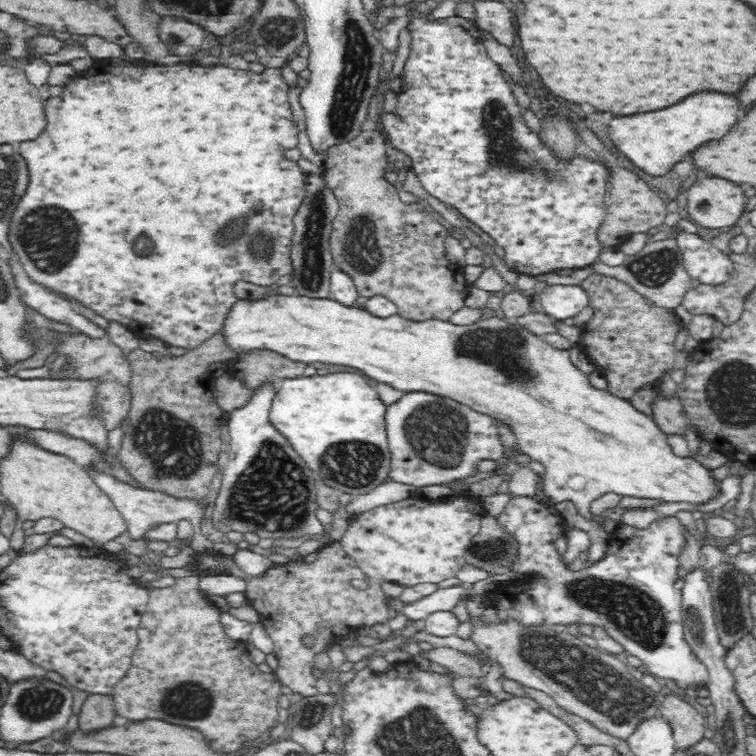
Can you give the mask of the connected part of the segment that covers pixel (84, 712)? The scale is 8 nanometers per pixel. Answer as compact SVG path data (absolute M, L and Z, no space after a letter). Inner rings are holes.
M90 695L78 714L78 728L82 732L104 730L114 724L114 706L110 695Z

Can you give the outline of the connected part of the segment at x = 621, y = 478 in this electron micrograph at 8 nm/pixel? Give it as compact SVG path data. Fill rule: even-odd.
M270 296L266 300L258 300L258 302L248 302L237 300L238 304L234 304L234 308L228 312L226 316L226 322L224 322L222 328L225 334L226 342L234 349L238 350L238 354L246 350L252 350L252 348L268 348L268 350L274 350L274 352L280 352L284 356L288 356L290 360L302 360L302 362L324 362L324 364L338 364L338 366L352 366L352 368L358 368L362 370L366 376L378 380L378 382L384 382L396 390L402 390L402 392L430 392L430 394L436 394L436 396L446 396L446 398L452 398L464 406L470 406L472 410L480 414L488 414L488 416L494 416L496 421L500 420L499 423L508 425L514 438L516 439L515 452L528 454L533 461L542 463L542 466L546 470L546 476L543 482L543 489L547 496L550 496L554 500L554 504L560 503L564 500L570 500L574 502L574 506L578 509L578 512L586 518L586 520L594 520L598 522L600 526L604 527L606 532L611 533L616 527L610 521L604 521L603 515L594 515L591 511L591 502L596 500L598 496L606 494L606 492L614 492L622 496L636 496L636 498L652 498L657 499L661 502L690 502L694 505L702 505L710 499L718 496L719 483L720 481L715 480L711 475L711 470L704 467L696 459L691 456L686 458L680 458L670 448L667 437L658 425L653 421L652 417L646 415L634 409L634 406L627 400L618 398L612 395L609 391L599 390L592 387L589 381L588 375L582 372L570 359L572 357L571 350L558 350L554 348L550 343L547 343L542 337L532 334L528 329L522 328L522 326L514 323L508 323L504 318L490 317L482 319L469 326L459 326L452 324L450 321L428 319L428 320L406 320L406 318L400 318L398 314L394 316L388 316L388 318L378 318L378 316L372 316L368 310L362 310L359 307L353 307L350 305L340 304L337 300L330 298L302 298L302 296Z

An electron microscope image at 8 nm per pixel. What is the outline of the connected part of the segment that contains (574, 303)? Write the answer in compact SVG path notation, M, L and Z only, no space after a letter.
M579 284L548 285L531 296L540 310L558 320L576 316L589 304L588 293Z

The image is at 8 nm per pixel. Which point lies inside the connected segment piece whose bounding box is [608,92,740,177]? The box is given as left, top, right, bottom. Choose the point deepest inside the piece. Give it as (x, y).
(654, 141)

